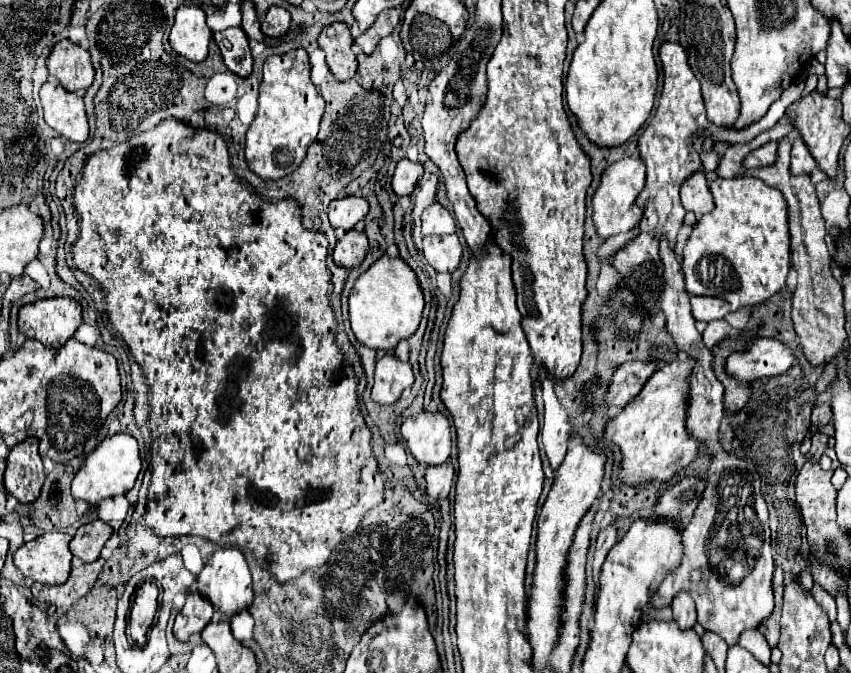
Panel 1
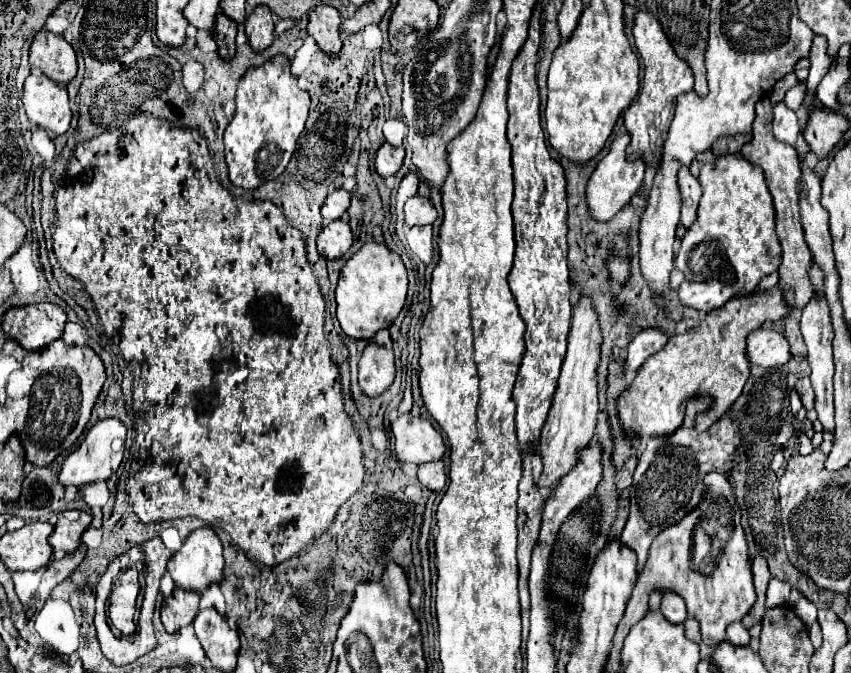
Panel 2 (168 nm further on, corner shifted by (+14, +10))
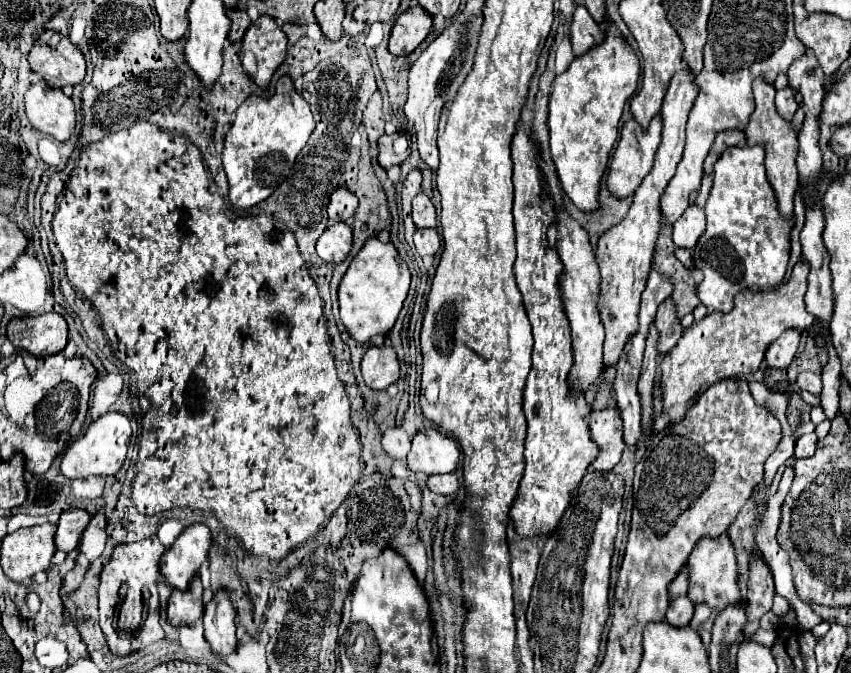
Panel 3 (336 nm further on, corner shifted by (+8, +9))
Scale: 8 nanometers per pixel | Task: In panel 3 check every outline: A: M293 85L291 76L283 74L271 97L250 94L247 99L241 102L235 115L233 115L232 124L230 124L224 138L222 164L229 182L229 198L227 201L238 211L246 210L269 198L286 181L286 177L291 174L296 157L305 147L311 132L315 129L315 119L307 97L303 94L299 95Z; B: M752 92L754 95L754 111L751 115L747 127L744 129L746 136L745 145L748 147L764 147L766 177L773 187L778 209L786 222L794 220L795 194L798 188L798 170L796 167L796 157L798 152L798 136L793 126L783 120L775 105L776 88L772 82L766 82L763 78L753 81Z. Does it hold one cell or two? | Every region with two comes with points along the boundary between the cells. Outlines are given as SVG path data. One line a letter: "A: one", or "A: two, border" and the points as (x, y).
A: one
B: one

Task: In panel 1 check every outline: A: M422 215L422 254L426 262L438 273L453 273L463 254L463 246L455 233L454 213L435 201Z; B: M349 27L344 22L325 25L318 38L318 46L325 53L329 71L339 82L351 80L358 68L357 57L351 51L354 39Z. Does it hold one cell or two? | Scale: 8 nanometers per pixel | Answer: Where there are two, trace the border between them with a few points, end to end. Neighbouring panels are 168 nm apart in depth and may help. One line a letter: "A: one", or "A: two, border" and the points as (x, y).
A: two, border (454, 233), (443, 235), (430, 234), (423, 237)
B: one

